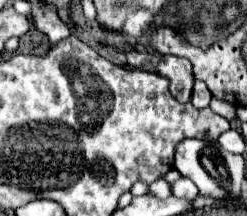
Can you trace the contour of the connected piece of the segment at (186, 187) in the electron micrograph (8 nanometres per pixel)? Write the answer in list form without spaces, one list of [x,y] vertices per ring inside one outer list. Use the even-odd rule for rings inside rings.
[[[181,178],[179,182],[175,182],[175,184],[171,184],[171,190],[173,190],[173,196],[177,196],[177,198],[185,198],[185,200],[193,200],[193,198],[197,198],[197,186],[193,186],[189,180],[185,180],[185,178]]]

